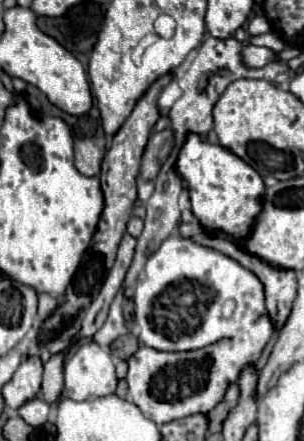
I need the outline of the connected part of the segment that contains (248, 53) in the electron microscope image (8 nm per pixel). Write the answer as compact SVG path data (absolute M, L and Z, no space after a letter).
M246 45L242 51L240 51L240 57L242 57L242 63L248 67L248 69L260 69L268 63L272 63L276 59L276 53L266 49L266 47L256 47L256 45Z

